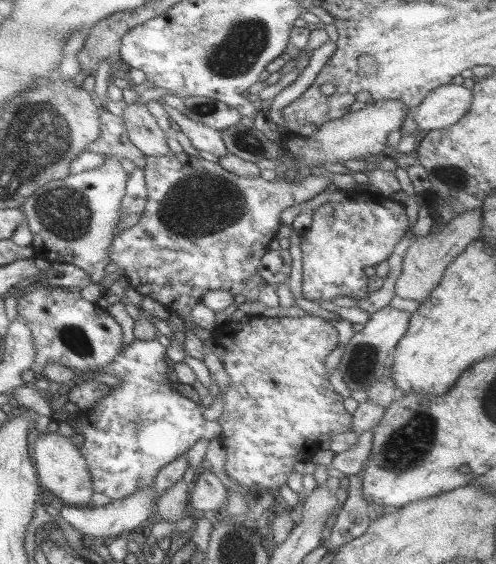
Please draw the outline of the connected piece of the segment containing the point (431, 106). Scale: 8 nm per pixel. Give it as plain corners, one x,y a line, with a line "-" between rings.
446,84
426,93
410,113
421,133
444,129
456,124
469,108
470,89
461,85

